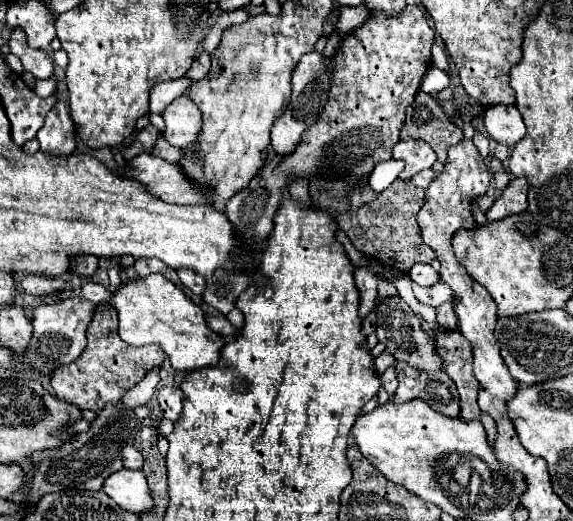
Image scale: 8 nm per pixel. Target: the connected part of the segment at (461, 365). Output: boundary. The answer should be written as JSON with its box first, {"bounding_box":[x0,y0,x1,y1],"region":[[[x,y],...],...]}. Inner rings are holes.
{"bounding_box":[436,331,496,447],"region":[[[448,331],[446,335],[440,335],[436,339],[436,347],[438,347],[438,355],[444,359],[444,371],[458,387],[460,407],[462,407],[460,417],[464,421],[478,419],[486,429],[490,447],[494,447],[496,423],[490,415],[486,415],[478,407],[480,383],[472,373],[472,347],[470,347],[470,343],[464,339],[464,335],[460,331]]]}

